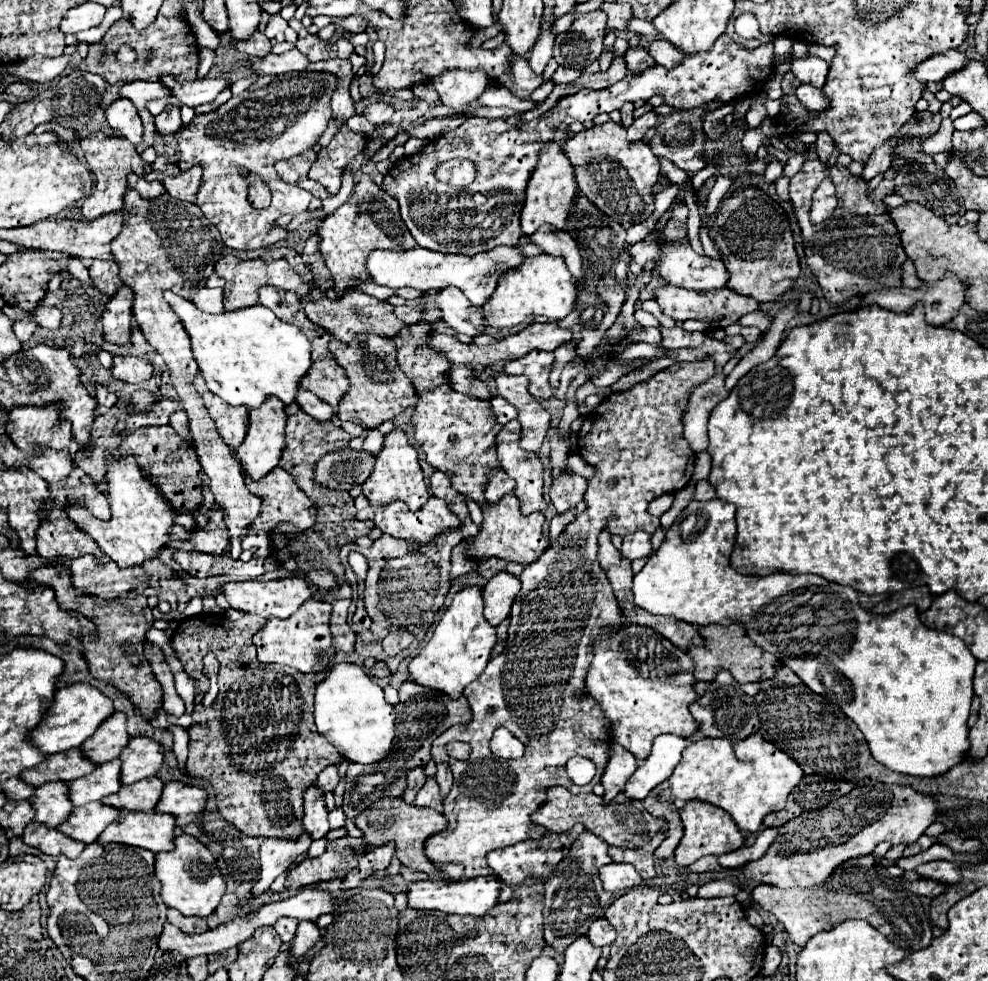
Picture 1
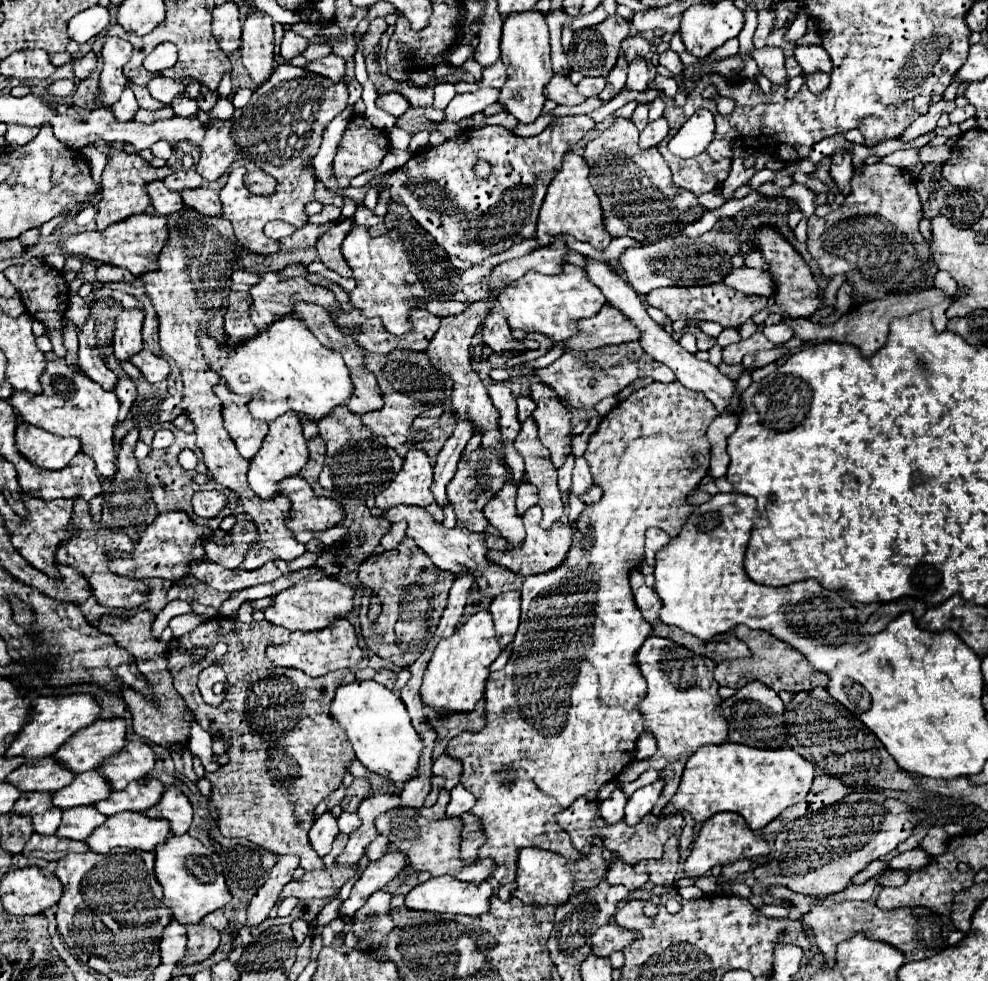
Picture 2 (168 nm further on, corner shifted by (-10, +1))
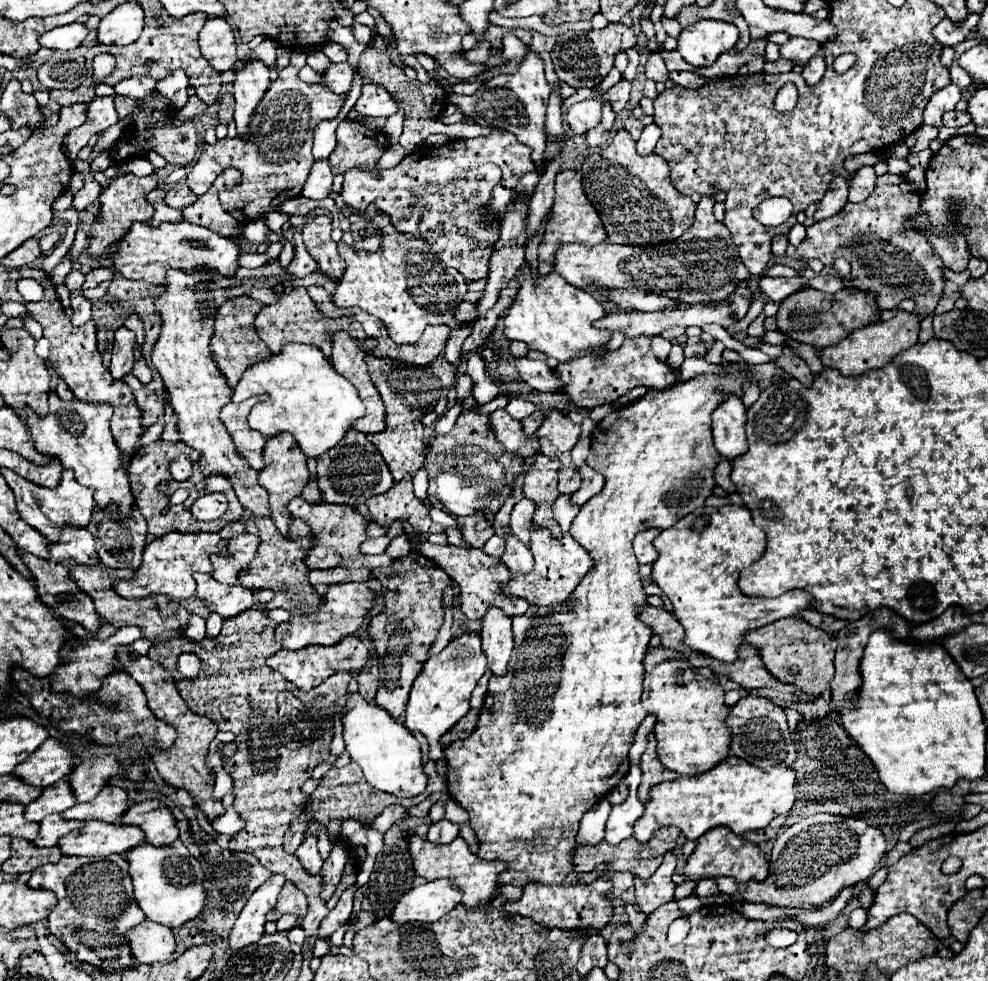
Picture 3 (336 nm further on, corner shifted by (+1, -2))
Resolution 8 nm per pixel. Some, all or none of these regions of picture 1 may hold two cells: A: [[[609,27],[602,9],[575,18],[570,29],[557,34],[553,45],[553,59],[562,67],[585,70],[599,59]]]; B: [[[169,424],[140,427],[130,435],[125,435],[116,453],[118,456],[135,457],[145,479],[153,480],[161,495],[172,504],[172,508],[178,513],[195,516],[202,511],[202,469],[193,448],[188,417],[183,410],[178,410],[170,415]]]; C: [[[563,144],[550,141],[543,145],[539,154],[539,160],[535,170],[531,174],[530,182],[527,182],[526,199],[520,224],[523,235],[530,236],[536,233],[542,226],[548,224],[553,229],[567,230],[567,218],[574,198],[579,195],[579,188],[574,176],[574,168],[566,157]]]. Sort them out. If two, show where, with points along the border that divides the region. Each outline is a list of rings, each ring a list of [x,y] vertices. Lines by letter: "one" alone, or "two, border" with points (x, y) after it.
A: one
B: two, border (170, 424), (179, 436), (191, 444)
C: one

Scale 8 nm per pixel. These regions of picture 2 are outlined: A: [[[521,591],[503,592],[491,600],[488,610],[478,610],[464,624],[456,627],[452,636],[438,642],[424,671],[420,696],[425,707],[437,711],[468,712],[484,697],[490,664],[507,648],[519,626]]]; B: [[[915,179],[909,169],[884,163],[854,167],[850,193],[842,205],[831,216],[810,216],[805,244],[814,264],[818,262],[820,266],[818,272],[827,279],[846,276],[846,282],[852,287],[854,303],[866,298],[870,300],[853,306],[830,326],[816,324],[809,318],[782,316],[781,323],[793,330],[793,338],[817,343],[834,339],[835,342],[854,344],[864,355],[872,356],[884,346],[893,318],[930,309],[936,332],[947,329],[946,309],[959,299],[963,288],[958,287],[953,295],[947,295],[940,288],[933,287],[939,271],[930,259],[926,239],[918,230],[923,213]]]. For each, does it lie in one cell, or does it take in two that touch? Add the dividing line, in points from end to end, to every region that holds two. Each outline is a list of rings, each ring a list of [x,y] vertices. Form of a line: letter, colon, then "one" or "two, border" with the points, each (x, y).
A: two, border (488, 609), (492, 618), (495, 638), (502, 649)
B: two, border (932, 287), (930, 286), (915, 292), (888, 293), (879, 298), (870, 299)

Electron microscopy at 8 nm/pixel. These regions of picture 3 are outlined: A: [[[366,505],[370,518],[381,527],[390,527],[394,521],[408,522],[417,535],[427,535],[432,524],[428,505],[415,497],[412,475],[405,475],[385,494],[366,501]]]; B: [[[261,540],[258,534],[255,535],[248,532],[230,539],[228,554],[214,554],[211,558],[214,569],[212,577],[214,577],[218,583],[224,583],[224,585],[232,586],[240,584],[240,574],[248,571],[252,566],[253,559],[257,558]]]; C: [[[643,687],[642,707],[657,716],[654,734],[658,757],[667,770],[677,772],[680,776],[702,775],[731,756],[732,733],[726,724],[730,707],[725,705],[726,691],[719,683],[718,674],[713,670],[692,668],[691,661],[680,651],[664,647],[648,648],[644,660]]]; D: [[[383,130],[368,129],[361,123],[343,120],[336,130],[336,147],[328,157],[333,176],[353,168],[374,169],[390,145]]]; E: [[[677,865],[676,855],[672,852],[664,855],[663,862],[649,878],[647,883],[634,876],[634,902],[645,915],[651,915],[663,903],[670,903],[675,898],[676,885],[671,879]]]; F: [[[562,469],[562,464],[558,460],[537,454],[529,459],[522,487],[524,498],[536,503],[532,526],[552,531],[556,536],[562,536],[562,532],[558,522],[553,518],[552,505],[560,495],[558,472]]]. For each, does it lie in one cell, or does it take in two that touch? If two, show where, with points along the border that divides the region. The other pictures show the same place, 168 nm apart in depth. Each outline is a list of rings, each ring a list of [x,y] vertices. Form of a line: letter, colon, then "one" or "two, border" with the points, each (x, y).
A: one
B: one
C: one
D: one
E: one
F: one

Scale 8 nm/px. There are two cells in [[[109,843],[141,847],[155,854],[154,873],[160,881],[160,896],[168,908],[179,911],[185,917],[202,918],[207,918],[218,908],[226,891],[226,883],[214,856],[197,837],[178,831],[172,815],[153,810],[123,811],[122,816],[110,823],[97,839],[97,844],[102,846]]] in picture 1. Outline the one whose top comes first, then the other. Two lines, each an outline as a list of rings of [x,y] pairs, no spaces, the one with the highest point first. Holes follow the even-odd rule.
[[[123,811],[117,821],[110,823],[100,833],[97,844],[116,843],[141,847],[154,854],[174,850],[174,838],[178,833],[172,815],[149,812]]]
[[[178,831],[174,838],[174,850],[155,854],[154,873],[156,879],[160,881],[160,896],[168,908],[175,909],[185,915],[185,917],[207,918],[214,910],[218,908],[222,896],[226,891],[225,879],[216,865],[216,861],[210,850],[203,845],[197,837],[185,832]]]

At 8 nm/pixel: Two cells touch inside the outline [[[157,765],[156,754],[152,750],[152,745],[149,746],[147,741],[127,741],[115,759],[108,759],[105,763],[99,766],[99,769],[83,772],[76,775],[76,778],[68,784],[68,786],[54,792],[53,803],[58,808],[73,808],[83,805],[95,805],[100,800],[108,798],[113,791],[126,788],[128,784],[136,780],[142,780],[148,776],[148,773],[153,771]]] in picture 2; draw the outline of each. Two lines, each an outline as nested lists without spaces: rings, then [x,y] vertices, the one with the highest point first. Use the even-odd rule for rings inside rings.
[[[127,741],[115,759],[108,759],[99,766],[100,771],[107,777],[113,791],[126,788],[136,780],[142,780],[153,771],[157,765],[156,754],[147,741]]]
[[[100,769],[83,772],[68,786],[54,792],[53,803],[58,808],[73,808],[83,805],[95,805],[112,795],[113,786]]]

